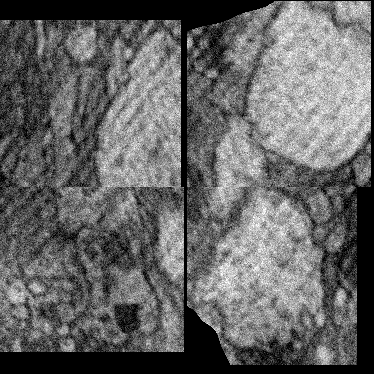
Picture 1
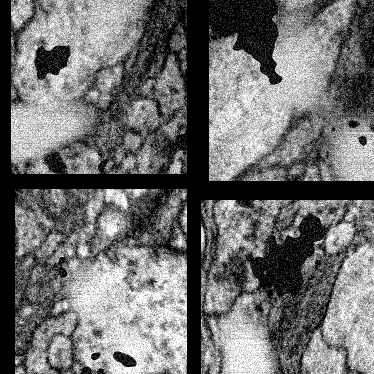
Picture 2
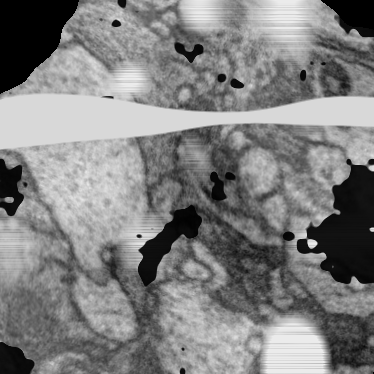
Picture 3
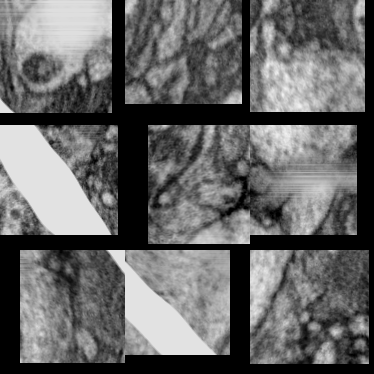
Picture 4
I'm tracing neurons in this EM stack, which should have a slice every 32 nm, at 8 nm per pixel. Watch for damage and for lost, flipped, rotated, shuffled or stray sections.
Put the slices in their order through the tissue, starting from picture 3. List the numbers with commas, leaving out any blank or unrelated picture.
3, 4, 1, 2

